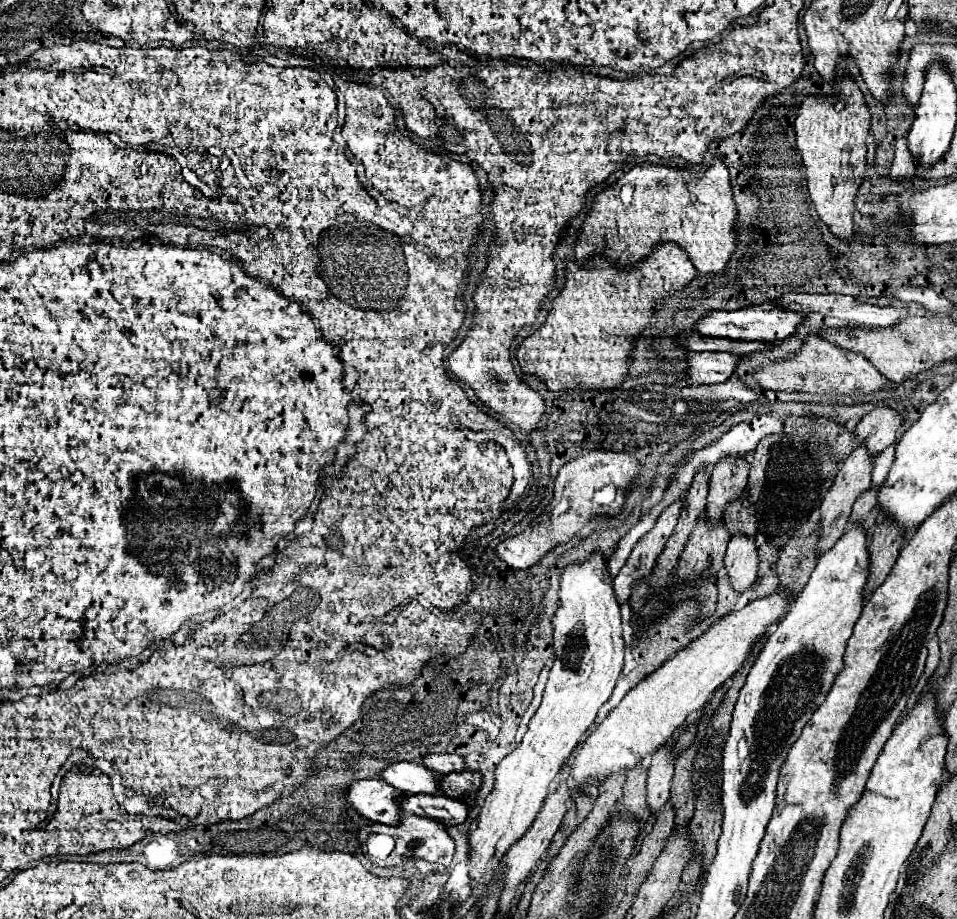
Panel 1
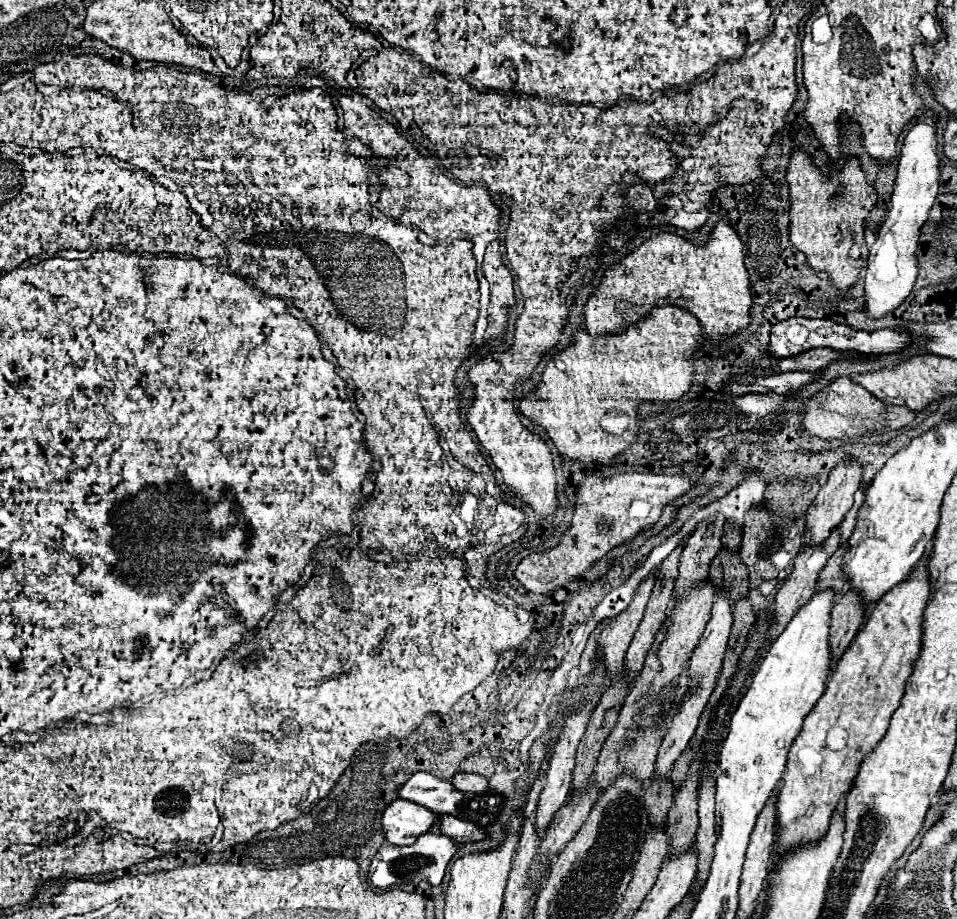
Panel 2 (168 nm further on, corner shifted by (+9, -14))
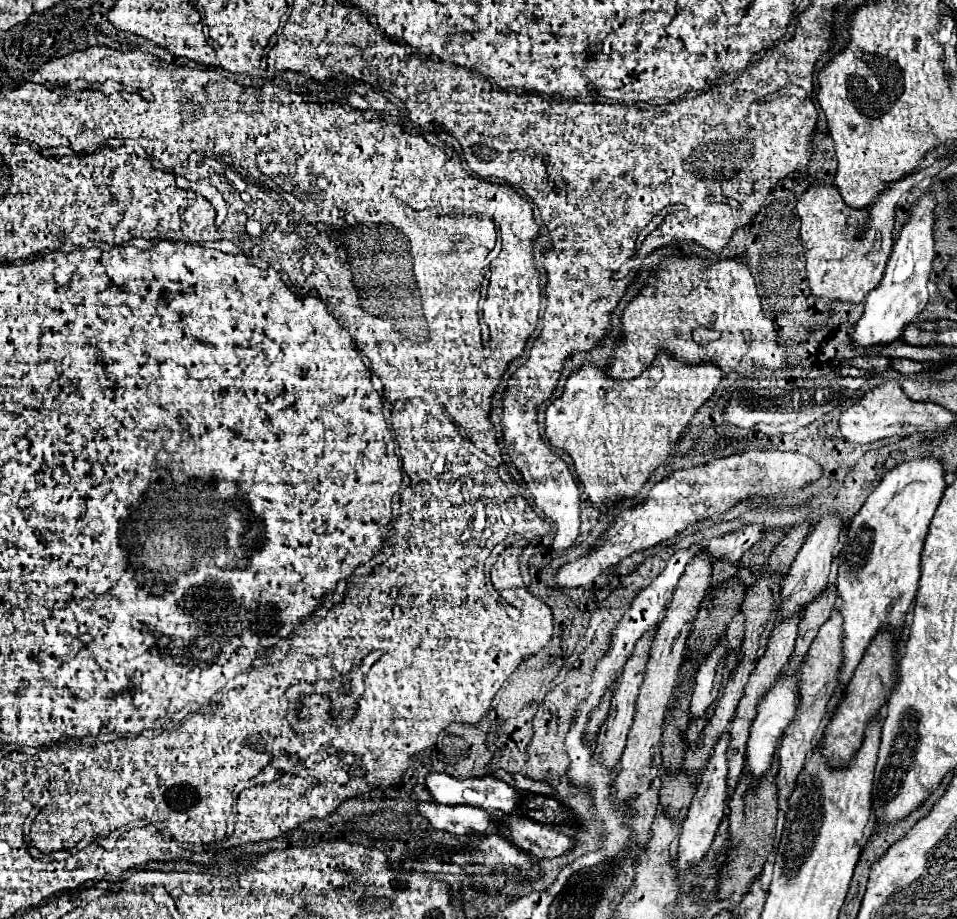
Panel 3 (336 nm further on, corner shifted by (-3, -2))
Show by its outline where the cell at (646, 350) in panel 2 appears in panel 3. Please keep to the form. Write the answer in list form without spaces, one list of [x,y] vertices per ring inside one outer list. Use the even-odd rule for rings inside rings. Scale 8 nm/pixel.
[[[659,354],[653,366],[633,380],[613,380],[595,366],[583,366],[567,378],[561,398],[551,402],[545,410],[545,436],[553,448],[559,448],[571,456],[573,468],[591,504],[601,514],[607,514],[617,502],[635,498],[649,476],[677,452],[675,446],[685,434],[693,414],[719,388],[721,378],[723,372],[715,364],[703,362],[689,366],[679,360],[671,360],[667,354]]]

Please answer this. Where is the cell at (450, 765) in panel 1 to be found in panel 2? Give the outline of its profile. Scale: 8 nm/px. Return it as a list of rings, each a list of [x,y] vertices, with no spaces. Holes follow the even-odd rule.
[[[459,772],[451,778],[451,784],[461,790],[461,792],[471,792],[471,794],[483,794],[487,792],[487,778],[479,776],[479,774],[467,774],[467,772]]]

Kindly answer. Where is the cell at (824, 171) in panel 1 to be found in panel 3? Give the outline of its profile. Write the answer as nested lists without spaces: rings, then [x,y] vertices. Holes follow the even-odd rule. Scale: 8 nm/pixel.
[[[899,180],[889,184],[873,210],[847,208],[835,186],[811,184],[797,202],[797,214],[801,218],[801,244],[807,260],[807,282],[811,294],[825,302],[863,302],[865,296],[877,288],[893,248],[893,216],[895,204],[911,186],[921,180]]]

